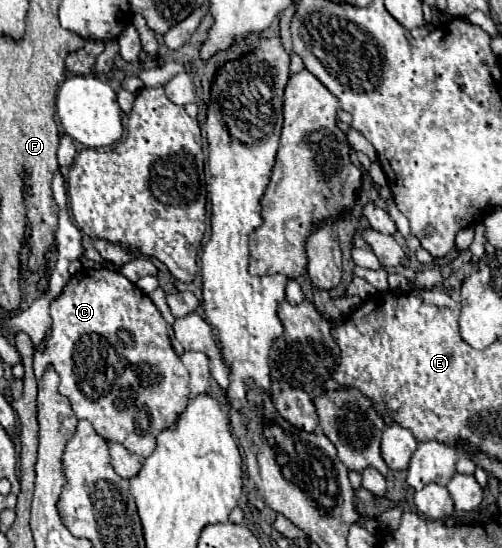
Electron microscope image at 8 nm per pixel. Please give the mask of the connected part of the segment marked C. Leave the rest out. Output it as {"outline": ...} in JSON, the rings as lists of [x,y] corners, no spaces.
{"outline":[[[81,268],[73,274],[63,292],[51,302],[51,318],[53,332],[47,348],[35,352],[35,378],[39,380],[45,368],[53,366],[61,378],[59,394],[69,400],[79,420],[89,420],[97,434],[109,442],[111,466],[121,478],[131,480],[141,470],[141,458],[151,456],[155,450],[157,434],[175,428],[175,420],[189,402],[189,372],[171,346],[165,320],[147,294],[121,272],[107,268]]]}

